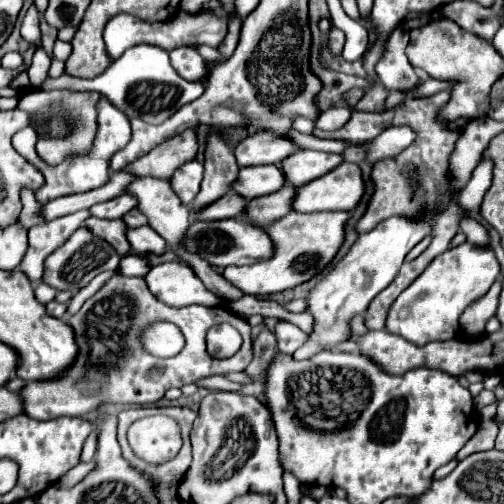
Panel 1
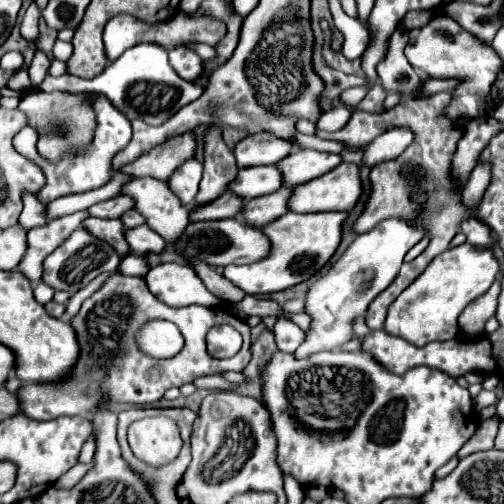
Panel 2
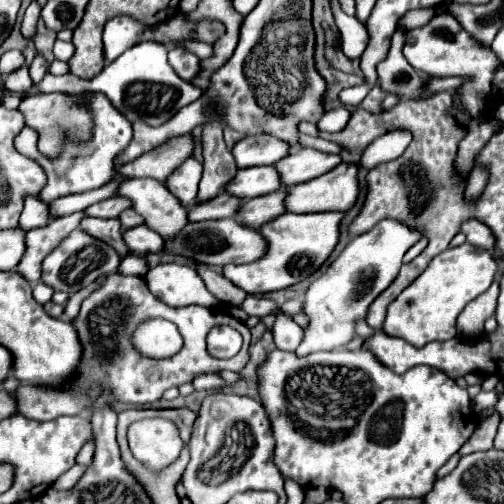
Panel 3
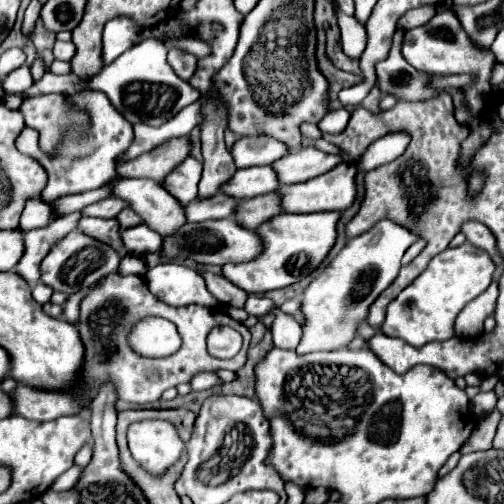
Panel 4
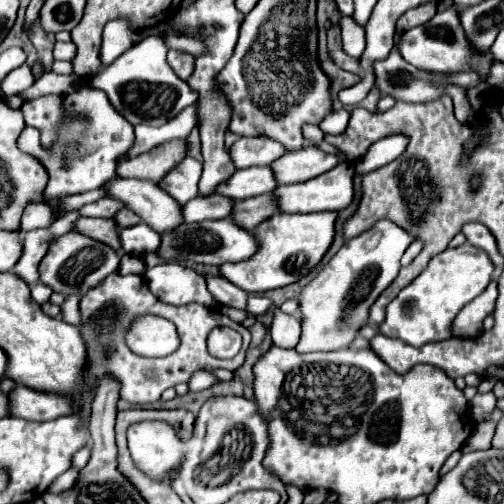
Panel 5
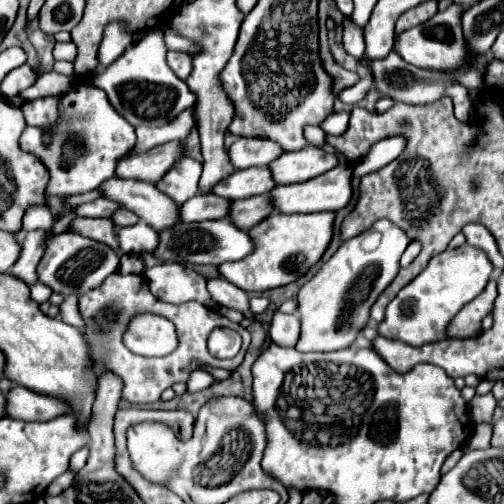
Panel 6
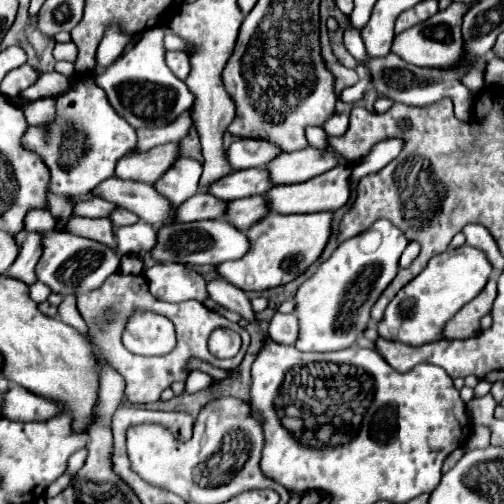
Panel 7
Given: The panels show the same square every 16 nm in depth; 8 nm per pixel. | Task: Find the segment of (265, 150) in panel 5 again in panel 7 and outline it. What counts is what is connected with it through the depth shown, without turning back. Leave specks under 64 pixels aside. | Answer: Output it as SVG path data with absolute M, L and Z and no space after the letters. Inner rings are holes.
M240 138L226 150L226 158L234 170L244 170L244 168L260 168L264 162L276 156L276 152L280 150L272 148L272 144L264 144L264 140Z

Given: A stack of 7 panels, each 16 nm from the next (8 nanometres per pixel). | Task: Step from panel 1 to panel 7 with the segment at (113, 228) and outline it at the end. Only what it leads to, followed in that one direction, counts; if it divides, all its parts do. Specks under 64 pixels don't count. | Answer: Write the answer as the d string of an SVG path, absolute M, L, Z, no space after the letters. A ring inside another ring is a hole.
M72 216L64 228L64 232L70 232L74 236L82 236L82 238L90 238L96 240L108 248L116 248L116 238L114 238L114 230L108 218L100 218L100 220L92 220L92 218L80 218L80 216Z

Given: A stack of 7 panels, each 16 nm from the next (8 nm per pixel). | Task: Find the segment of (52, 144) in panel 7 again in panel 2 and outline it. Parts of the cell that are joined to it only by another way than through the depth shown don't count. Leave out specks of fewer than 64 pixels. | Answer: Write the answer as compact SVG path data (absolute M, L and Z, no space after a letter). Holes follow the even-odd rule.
M96 94L96 98L92 100L92 108L96 114L96 130L94 130L94 138L92 142L82 148L82 150L68 150L64 152L62 160L58 160L56 164L44 160L44 156L40 156L40 152L36 150L36 142L38 142L38 132L30 126L22 128L16 136L14 136L14 148L24 154L26 158L30 158L32 162L36 162L42 172L46 174L46 186L38 192L38 200L48 204L48 200L56 200L60 196L68 196L68 194L78 194L78 192L88 192L94 188L100 188L100 184L106 184L112 178L112 158L124 150L128 146L128 142L132 140L132 126L128 122L128 118L118 112L110 100L106 96Z

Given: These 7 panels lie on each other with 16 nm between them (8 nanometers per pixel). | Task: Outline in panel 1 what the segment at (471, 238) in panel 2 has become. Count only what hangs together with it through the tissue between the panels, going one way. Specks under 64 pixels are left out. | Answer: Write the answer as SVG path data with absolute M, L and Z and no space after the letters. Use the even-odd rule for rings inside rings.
M464 218L464 220L460 222L460 230L466 234L468 242L472 242L474 246L480 246L480 248L488 248L488 246L490 246L488 228L482 226L478 220L474 220L474 218Z

